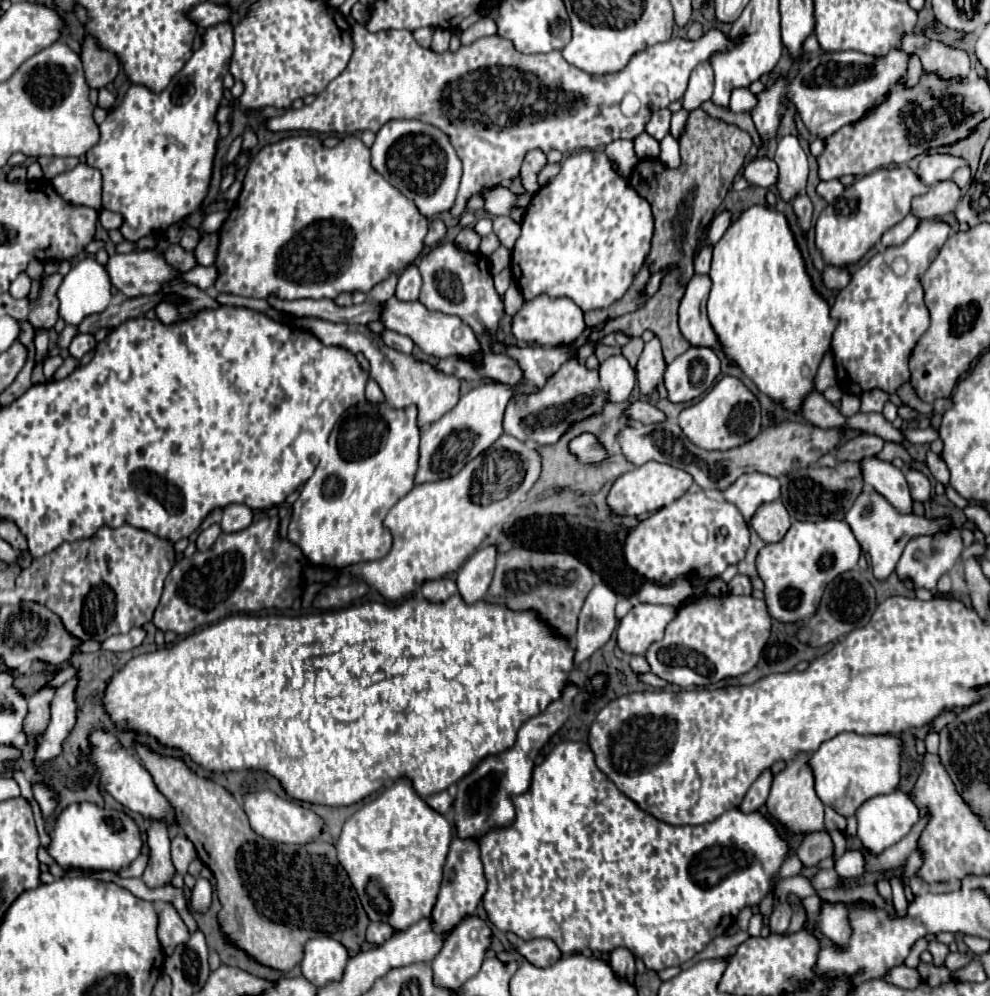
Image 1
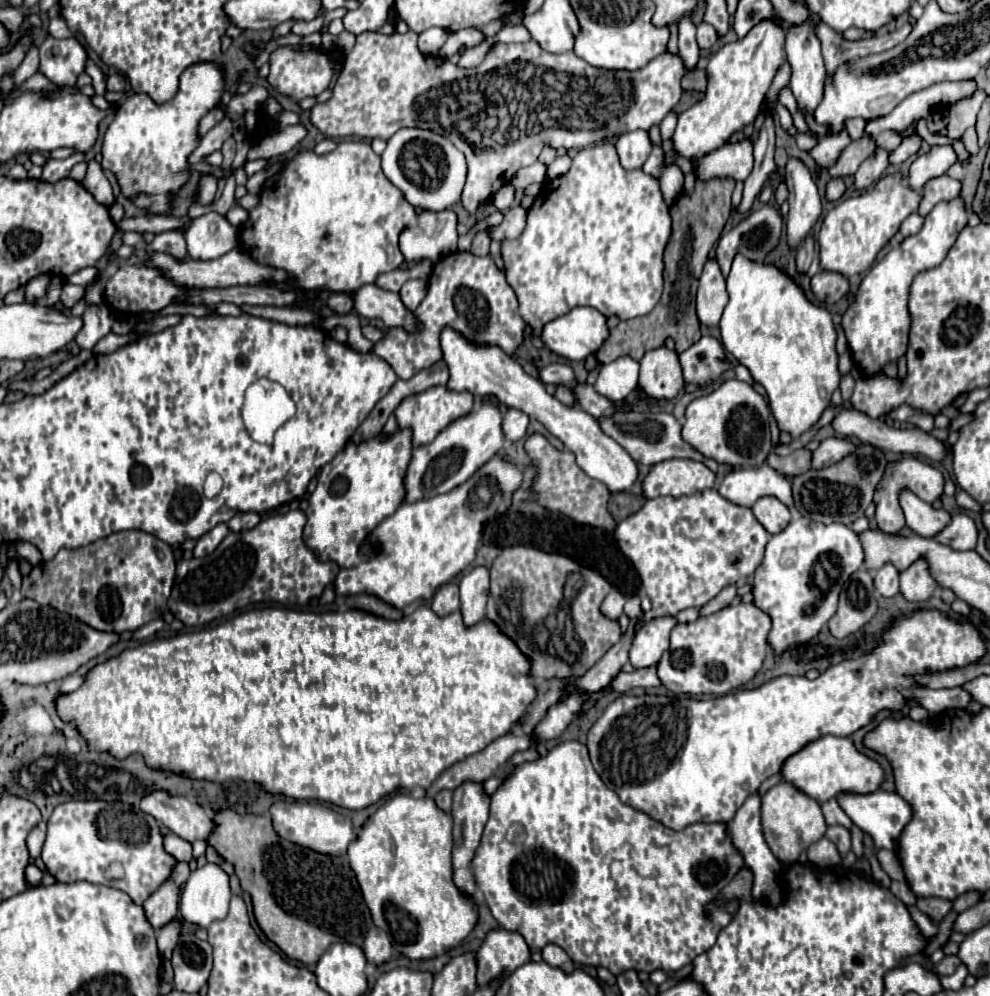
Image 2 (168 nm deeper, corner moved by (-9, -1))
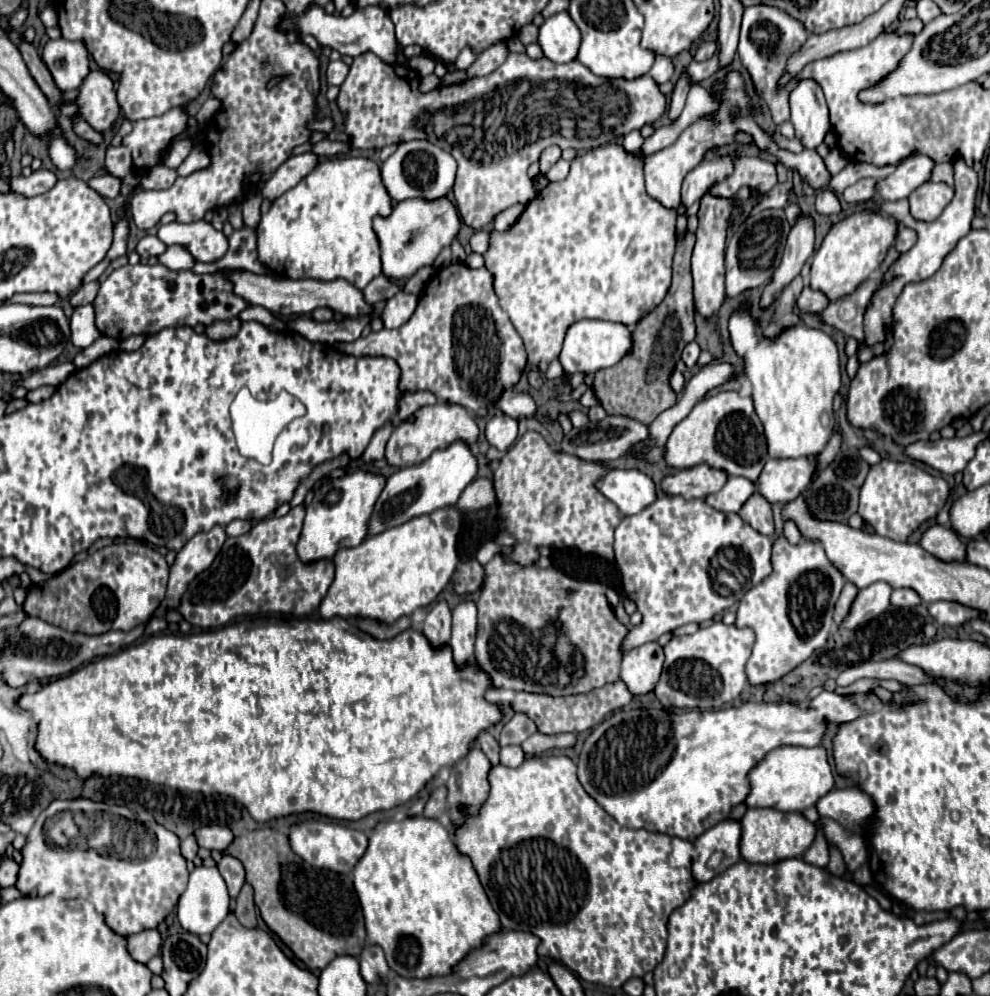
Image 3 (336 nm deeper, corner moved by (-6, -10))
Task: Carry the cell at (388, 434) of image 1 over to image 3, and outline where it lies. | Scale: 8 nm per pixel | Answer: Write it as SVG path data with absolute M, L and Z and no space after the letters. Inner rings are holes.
M357 471L357 475L345 475L325 485L325 491L315 491L313 501L307 507L303 531L297 543L297 553L303 563L315 563L321 559L333 559L343 547L357 547L369 535L369 519L373 507L385 489L387 477L371 471Z

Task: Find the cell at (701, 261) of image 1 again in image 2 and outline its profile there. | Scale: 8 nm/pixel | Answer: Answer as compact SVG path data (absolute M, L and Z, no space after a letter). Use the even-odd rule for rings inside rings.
M764 204L760 210L754 210L750 212L738 226L734 226L728 234L724 234L718 242L718 248L716 248L716 260L720 264L720 270L724 274L724 278L728 278L730 274L730 266L732 266L732 260L734 256L740 252L744 258L752 260L752 262L762 262L780 242L780 234L782 234L782 216L780 212L770 206L770 204Z

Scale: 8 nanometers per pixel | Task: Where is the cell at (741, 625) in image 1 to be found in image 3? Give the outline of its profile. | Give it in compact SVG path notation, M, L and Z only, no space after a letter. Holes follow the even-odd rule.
M721 621L703 627L693 635L673 637L665 645L665 665L655 687L657 699L665 707L677 709L719 709L737 699L747 685L745 663L753 651L753 629L725 625Z

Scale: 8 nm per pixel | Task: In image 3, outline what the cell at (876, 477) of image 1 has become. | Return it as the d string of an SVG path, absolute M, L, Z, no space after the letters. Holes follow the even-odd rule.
M939 523L923 531L919 545L927 549L929 553L933 553L935 557L941 557L943 561L955 561L955 559L963 561L965 559L965 543L961 541L961 537L953 529L943 527Z

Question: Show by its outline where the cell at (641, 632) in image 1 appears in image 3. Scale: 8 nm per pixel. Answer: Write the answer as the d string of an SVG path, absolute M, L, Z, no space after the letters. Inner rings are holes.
M657 641L635 647L623 655L621 679L627 683L633 695L653 691L663 669L663 647Z

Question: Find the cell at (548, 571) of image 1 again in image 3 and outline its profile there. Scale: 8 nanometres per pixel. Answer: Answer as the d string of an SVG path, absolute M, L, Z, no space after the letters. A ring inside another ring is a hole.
M495 555L485 565L485 585L477 601L479 627L475 659L491 675L493 687L531 691L545 695L587 693L619 679L621 641L627 627L621 625L605 597L605 585L597 581L577 581L555 567L523 567L511 559Z

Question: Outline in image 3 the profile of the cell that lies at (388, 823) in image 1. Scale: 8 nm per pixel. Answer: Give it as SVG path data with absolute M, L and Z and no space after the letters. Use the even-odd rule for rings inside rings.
M405 817L403 821L377 823L369 835L365 855L353 869L353 885L361 901L369 941L383 947L389 967L401 977L427 979L447 975L487 935L501 929L471 861L457 851L449 831L437 819Z

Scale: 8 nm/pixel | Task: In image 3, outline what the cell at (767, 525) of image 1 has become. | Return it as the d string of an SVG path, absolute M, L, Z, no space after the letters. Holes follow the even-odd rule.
M753 493L747 503L741 507L739 511L741 519L747 521L755 531L767 535L767 537L775 537L775 523L773 523L773 513L771 513L771 505L769 501L759 495Z

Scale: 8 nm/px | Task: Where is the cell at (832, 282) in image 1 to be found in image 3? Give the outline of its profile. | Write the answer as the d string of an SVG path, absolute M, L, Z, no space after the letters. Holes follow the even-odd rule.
M805 287L799 301L797 301L799 309L801 311L807 311L807 313L821 313L827 305L829 305L829 299L825 293L821 291L815 291L811 287Z

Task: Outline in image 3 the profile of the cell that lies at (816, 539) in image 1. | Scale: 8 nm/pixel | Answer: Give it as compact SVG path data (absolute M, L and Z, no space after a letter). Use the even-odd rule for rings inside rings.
M785 535L777 537L771 563L773 573L743 595L735 621L737 627L753 627L755 631L755 647L745 671L749 683L757 687L781 679L827 643L833 607L845 585L845 577L829 563L825 549L815 539L791 545Z

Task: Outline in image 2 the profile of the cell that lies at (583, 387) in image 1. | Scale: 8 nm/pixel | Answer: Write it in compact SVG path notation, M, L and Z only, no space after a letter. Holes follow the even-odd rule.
M508 408L504 418L502 418L502 432L504 432L504 438L510 440L510 442L516 442L520 438L526 436L526 430L528 430L528 422L530 418L516 410L516 408Z

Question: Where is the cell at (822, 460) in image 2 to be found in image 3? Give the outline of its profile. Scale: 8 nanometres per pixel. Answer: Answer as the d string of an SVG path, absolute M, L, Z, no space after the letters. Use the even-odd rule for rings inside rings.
M769 459L757 479L759 493L769 503L789 503L809 485L817 469L817 459Z

